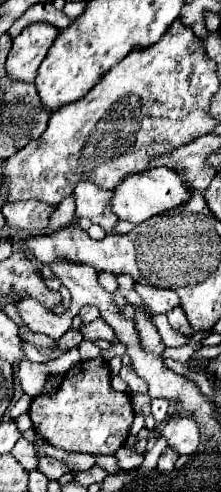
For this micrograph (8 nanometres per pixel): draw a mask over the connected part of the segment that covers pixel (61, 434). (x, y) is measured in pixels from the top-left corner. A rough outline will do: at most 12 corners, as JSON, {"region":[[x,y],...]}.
{"region":[[101,357],[33,399],[53,447],[113,455],[135,417]]}

